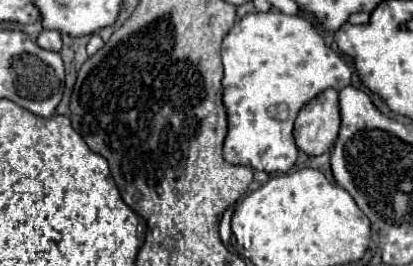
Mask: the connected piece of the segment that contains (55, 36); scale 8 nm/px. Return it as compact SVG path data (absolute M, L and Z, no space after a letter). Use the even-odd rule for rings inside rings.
M43 29L37 39L37 45L43 49L49 49L49 51L59 51L61 49L61 33L51 31L51 29Z

